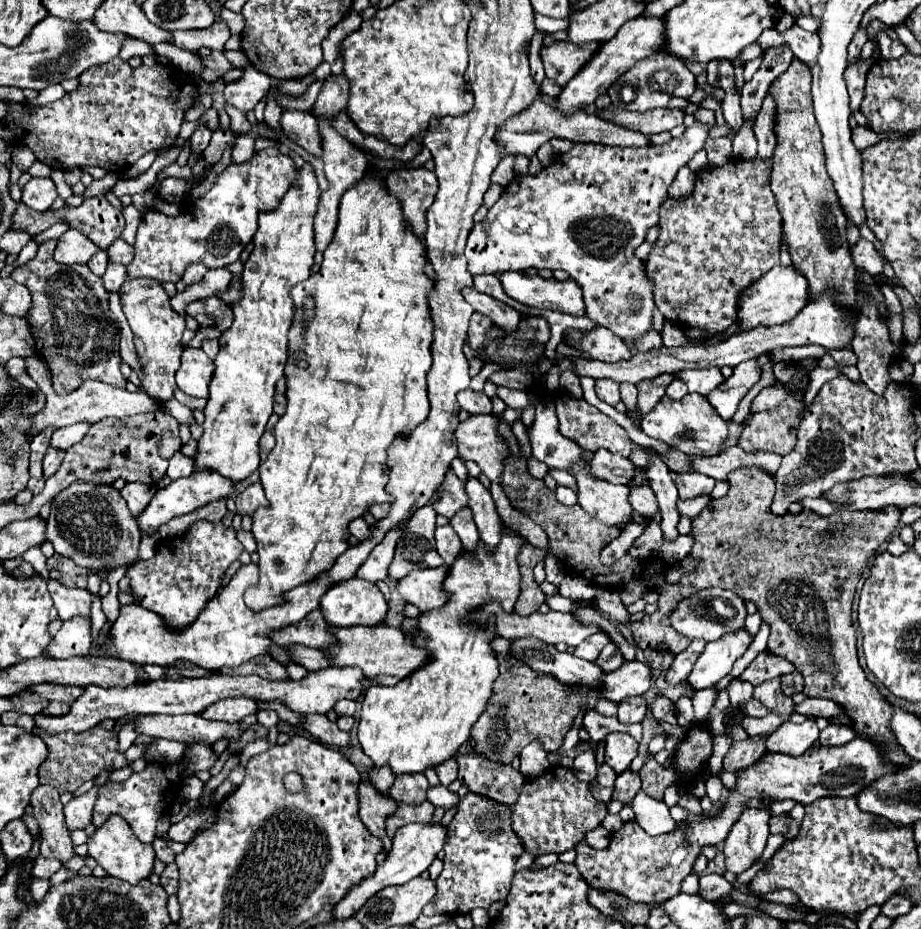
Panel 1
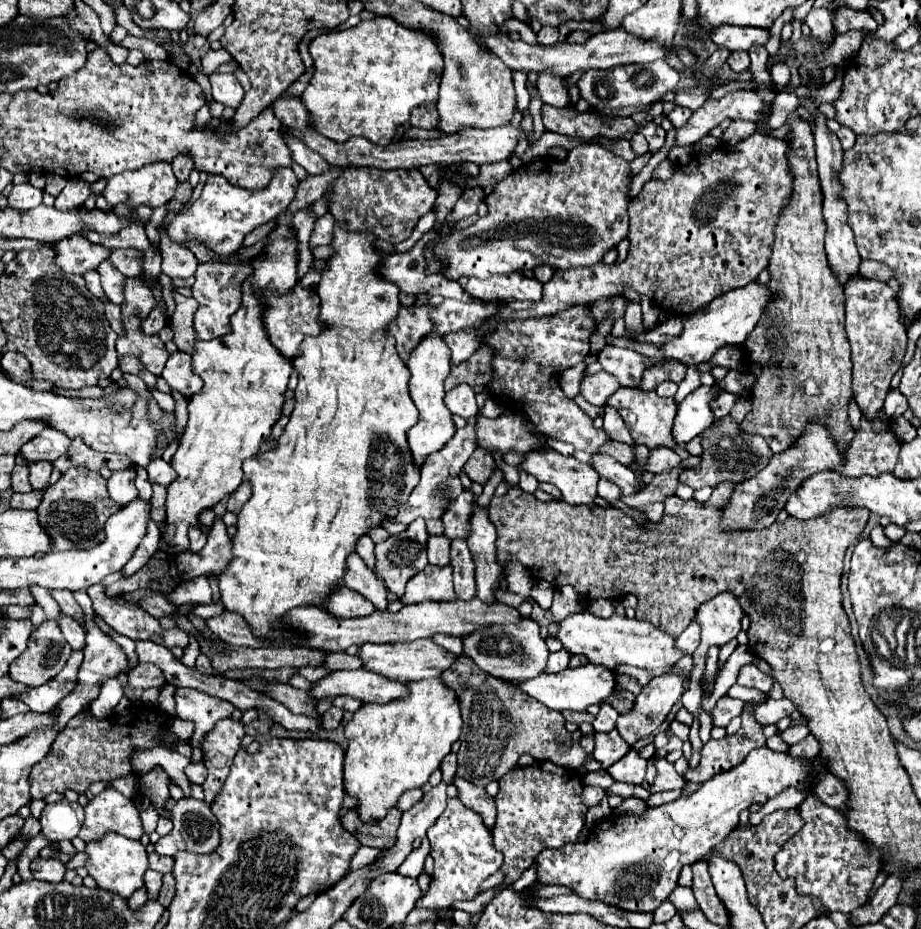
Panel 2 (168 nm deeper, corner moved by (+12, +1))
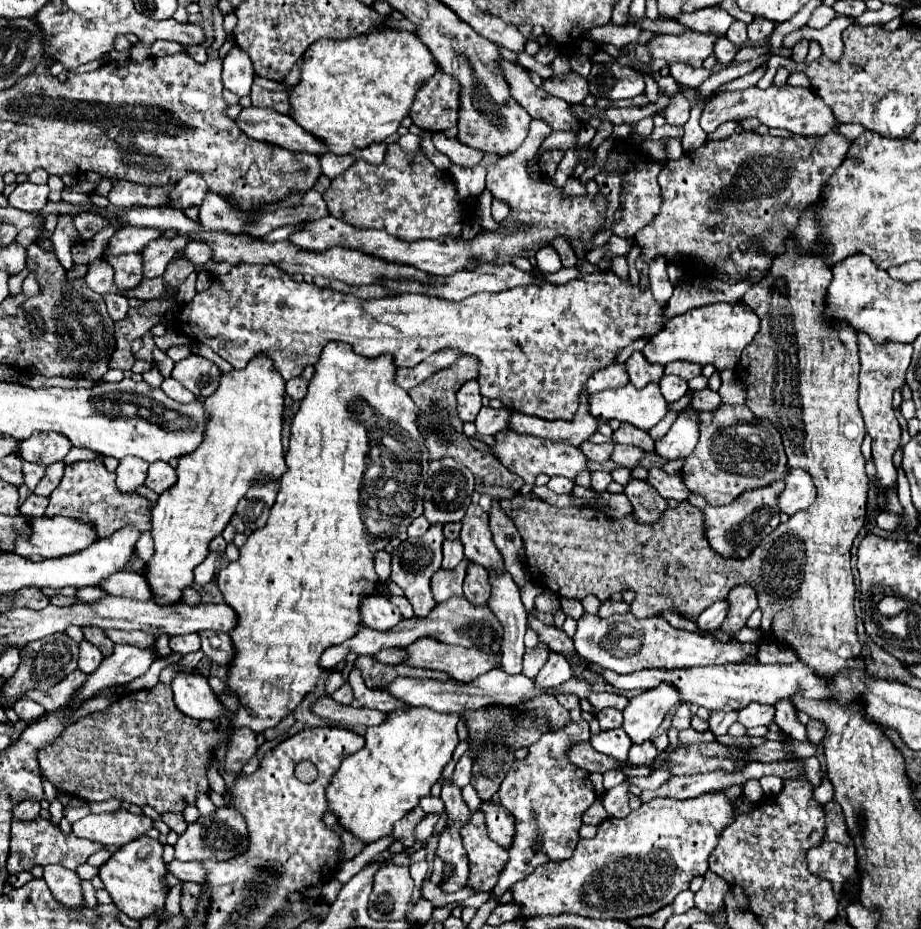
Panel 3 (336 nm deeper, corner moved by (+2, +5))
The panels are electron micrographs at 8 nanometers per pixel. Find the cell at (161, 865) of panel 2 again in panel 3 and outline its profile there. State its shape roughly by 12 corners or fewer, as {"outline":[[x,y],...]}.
{"outline":[[172,861],[166,869],[180,881],[204,883],[198,861]]}

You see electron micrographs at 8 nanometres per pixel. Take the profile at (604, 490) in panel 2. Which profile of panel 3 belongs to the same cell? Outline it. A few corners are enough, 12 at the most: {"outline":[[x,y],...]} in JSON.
{"outline":[[606,471],[592,473],[594,491],[604,493],[612,483]]}

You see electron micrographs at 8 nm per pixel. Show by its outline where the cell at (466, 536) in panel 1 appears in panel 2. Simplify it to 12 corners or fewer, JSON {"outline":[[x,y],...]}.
{"outline":[[452,541],[454,591],[476,597],[474,561],[466,541]]}

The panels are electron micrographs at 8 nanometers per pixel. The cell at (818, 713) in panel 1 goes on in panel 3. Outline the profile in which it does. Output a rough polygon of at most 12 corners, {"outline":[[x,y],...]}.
{"outline":[[754,701],[738,711],[744,727],[772,725],[776,709]]}

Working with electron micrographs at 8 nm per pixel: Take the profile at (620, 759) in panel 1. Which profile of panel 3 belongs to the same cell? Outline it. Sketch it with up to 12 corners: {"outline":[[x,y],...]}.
{"outline":[[622,727],[590,737],[596,751],[626,761],[632,747]]}

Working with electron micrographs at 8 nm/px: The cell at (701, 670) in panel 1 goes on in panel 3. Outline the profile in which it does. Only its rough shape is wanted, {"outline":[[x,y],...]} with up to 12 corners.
{"outline":[[664,681],[624,709],[622,729],[644,743],[682,701]]}

